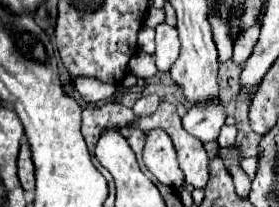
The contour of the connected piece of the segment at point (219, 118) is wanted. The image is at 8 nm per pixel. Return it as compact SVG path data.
M211 98L201 104L193 104L189 112L183 116L183 128L199 138L201 142L217 140L221 126L225 124L227 112L219 98Z

